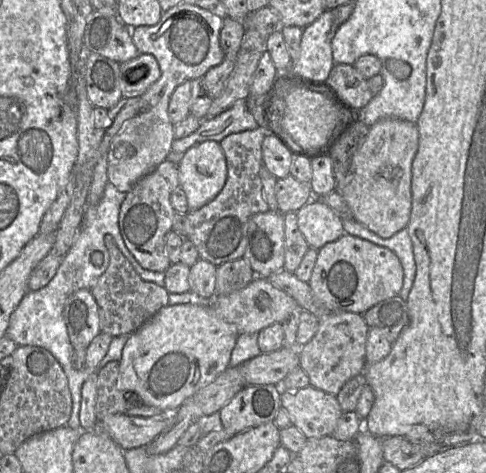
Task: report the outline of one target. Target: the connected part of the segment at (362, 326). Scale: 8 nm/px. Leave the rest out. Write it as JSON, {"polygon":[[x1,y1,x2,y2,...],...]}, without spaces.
{"polygon":[[332,312,319,320,319,329,314,337,299,347,299,364,307,373,311,386,337,396,348,380,364,372,370,327,363,315,350,312]]}

